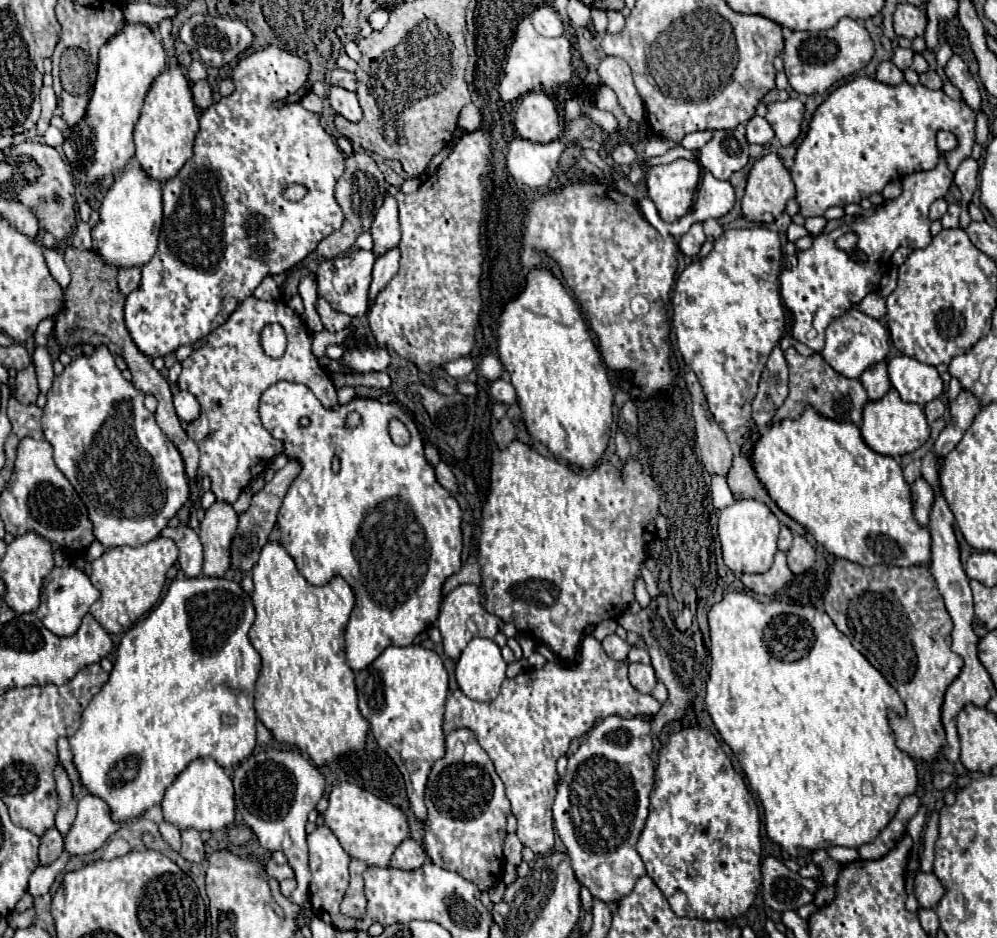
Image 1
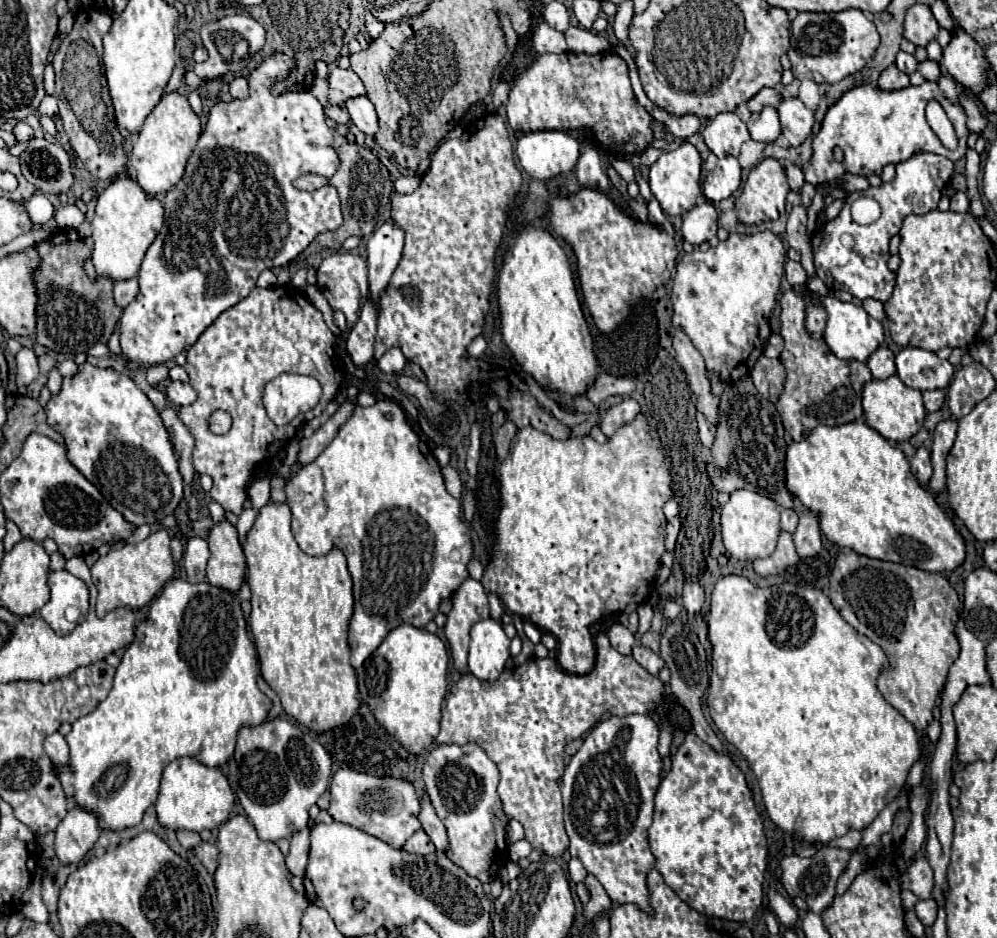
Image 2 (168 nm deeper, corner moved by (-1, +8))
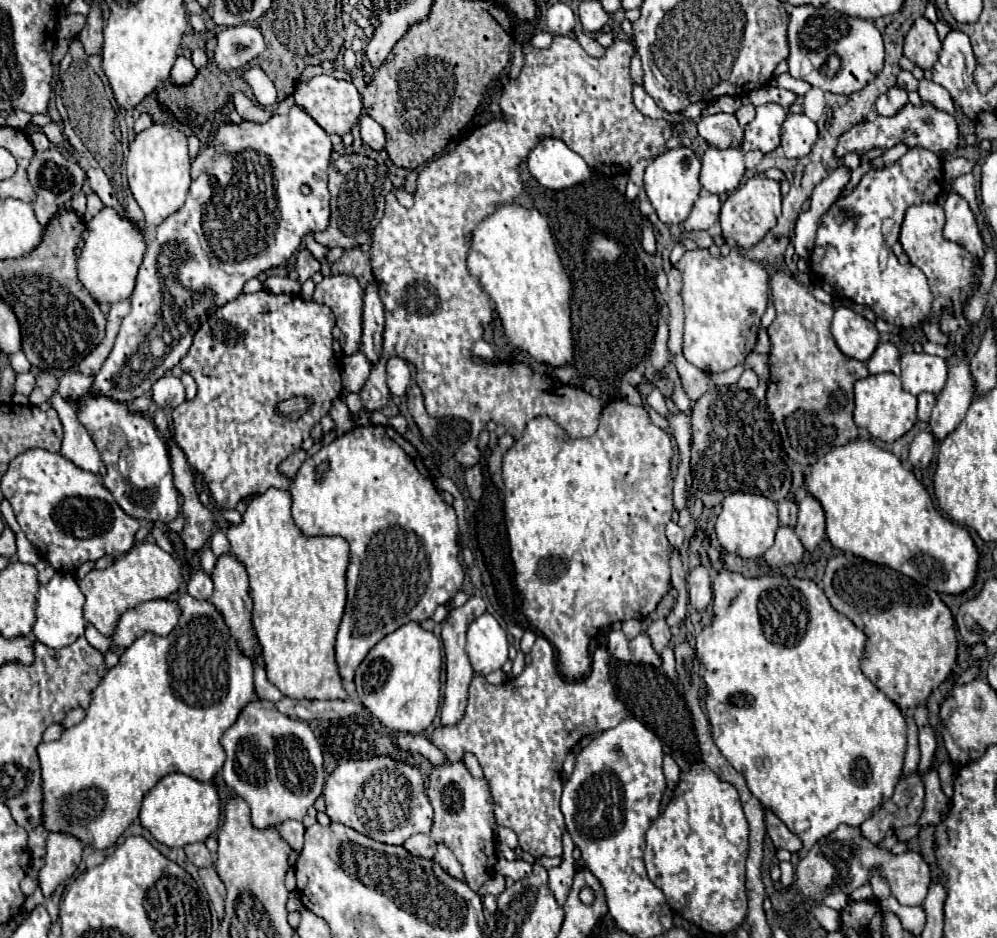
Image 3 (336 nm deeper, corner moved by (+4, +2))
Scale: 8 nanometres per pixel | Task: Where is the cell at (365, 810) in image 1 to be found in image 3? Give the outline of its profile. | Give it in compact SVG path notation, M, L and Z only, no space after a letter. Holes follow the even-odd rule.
M390 757L346 761L334 769L324 785L326 815L354 831L388 845L402 845L414 833L430 833L432 805L424 793L424 777L416 767Z

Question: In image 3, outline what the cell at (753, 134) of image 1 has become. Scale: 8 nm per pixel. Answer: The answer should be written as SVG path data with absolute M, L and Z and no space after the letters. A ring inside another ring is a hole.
M766 103L756 107L756 117L744 125L742 149L760 149L770 153L780 145L780 127L786 117L786 109L776 103Z

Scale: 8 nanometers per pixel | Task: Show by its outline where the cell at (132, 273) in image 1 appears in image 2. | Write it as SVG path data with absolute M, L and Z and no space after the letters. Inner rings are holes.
M129 279L129 281L117 281L115 287L113 287L113 293L115 293L115 303L125 309L137 295L139 291L139 283L135 279Z

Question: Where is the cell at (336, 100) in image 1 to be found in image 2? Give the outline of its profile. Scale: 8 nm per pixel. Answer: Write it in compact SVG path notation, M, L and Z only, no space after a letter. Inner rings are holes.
M357 97L357 101L349 101L347 111L351 115L351 121L367 137L375 137L375 133L379 131L379 119L377 119L377 113L375 113L373 103L367 97Z

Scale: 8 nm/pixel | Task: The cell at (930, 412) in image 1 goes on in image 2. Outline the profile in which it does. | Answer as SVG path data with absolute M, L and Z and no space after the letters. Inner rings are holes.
M941 389L925 391L925 393L923 393L923 403L925 403L925 409L927 409L929 413L943 409L943 405L945 405L945 391L941 391Z

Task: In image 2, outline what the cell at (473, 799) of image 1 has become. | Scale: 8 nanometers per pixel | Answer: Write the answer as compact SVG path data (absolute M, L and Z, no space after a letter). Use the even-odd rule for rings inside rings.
M475 743L433 747L423 765L425 791L437 817L447 827L449 851L447 857L467 875L479 881L493 881L503 865L507 847L507 823L501 799L497 795L499 769Z

